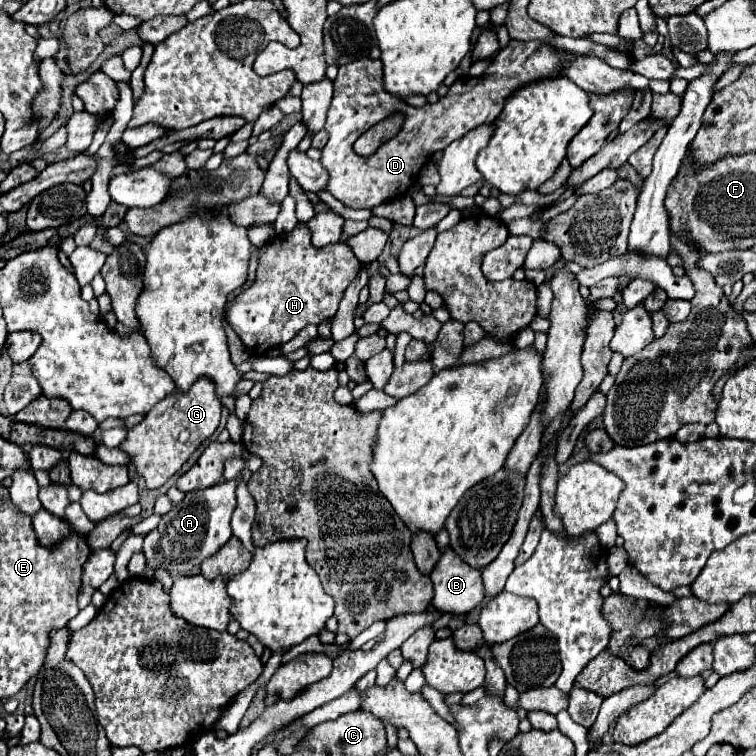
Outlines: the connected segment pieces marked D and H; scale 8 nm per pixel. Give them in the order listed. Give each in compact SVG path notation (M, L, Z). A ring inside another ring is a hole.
M509 41L507 47L499 49L493 57L493 61L489 63L487 71L481 77L469 77L469 79L457 79L445 97L439 97L437 103L427 103L423 107L411 107L405 101L401 101L399 97L393 97L389 93L385 93L383 81L381 81L381 61L377 59L369 59L369 57L361 57L353 63L341 65L339 67L339 75L335 79L335 93L333 93L333 101L331 107L327 111L327 121L325 121L325 131L329 133L329 141L323 147L323 155L321 155L321 165L327 169L329 173L329 185L327 191L339 199L341 203L345 203L347 207L355 207L355 209L371 209L375 205L387 203L393 197L401 197L405 195L415 183L417 183L417 173L419 169L431 159L433 153L443 151L449 143L461 139L465 133L473 131L475 127L483 125L483 123L491 123L499 117L505 99L519 87L537 81L537 79L545 79L545 77L555 77L559 75L559 57L547 47L541 45L539 41ZM401 111L405 115L405 125L399 131L397 137L393 137L391 141L383 143L381 149L373 155L369 155L367 159L361 155L355 155L353 151L353 143L357 141L359 135L365 133L365 127L373 127L375 123L379 123L381 119L385 119L387 115Z
M303 223L289 233L281 233L273 237L267 245L259 247L257 251L259 251L259 261L257 261L255 283L243 293L239 293L227 305L227 313L225 313L227 323L241 337L243 345L251 355L265 355L269 349L291 341L303 327L311 323L319 325L323 319L333 317L339 309L345 289L357 279L359 269L363 267L361 261L355 259L353 249L349 245L325 245L323 249L313 247L309 229Z

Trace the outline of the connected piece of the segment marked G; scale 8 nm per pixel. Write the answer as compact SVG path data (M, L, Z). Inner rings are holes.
M209 377L197 379L189 391L173 391L165 401L159 401L139 425L127 431L121 449L129 453L137 473L147 481L149 489L161 487L171 475L175 475L181 465L191 457L191 453L209 439L221 419L221 403L215 393L215 385Z

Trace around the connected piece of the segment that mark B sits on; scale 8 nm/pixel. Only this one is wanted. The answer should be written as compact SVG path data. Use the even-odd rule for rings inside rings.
M451 547L441 551L441 557L431 573L431 581L435 587L433 605L439 611L469 613L485 599L481 569L465 565Z

